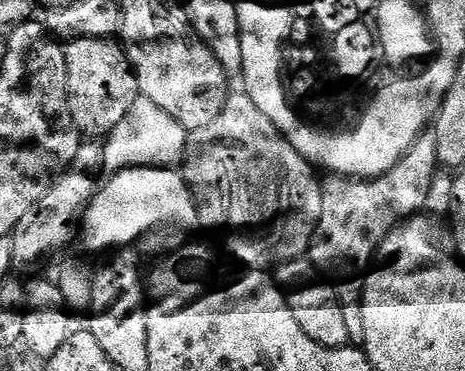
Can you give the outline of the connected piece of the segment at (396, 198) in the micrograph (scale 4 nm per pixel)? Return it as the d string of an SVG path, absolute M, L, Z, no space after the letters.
M425 130L410 146L410 150L406 150L406 154L403 158L397 162L389 172L382 174L381 176L373 176L371 178L349 178L346 176L337 176L335 174L328 174L320 181L320 189L322 190L322 214L318 218L318 226L314 230L312 235L312 245L308 248L307 259L312 261L312 265L315 266L325 277L331 278L335 281L334 287L336 290L336 296L340 300L342 306L342 314L346 318L346 330L348 331L349 341L353 345L360 346L364 343L364 323L362 322L362 284L358 279L352 280L355 276L363 277L365 273L369 271L370 265L373 263L374 257L379 253L380 244L385 238L394 231L399 224L403 224L405 220L410 220L414 216L421 215L426 209L426 193L429 192L431 184L434 183L434 174L441 167L440 159L438 158L438 142L436 141L435 131Z

